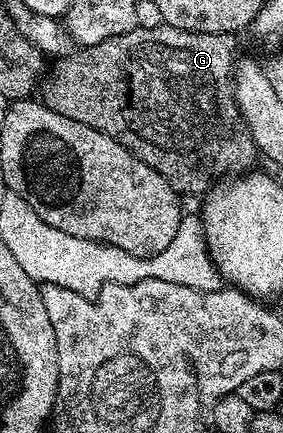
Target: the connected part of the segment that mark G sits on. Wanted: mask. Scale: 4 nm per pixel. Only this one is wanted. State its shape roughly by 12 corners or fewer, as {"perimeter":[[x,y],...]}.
{"perimeter":[[232,34],[60,56],[46,107],[182,196],[248,172]]}

